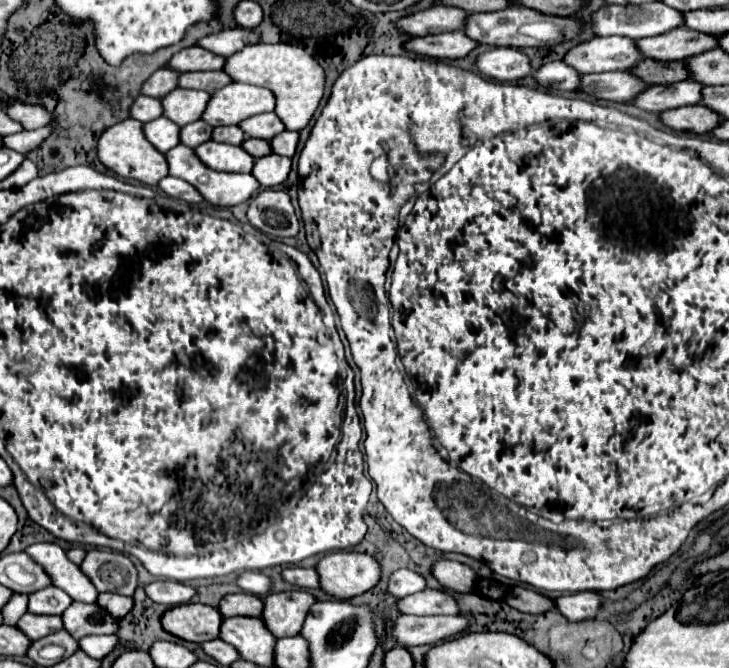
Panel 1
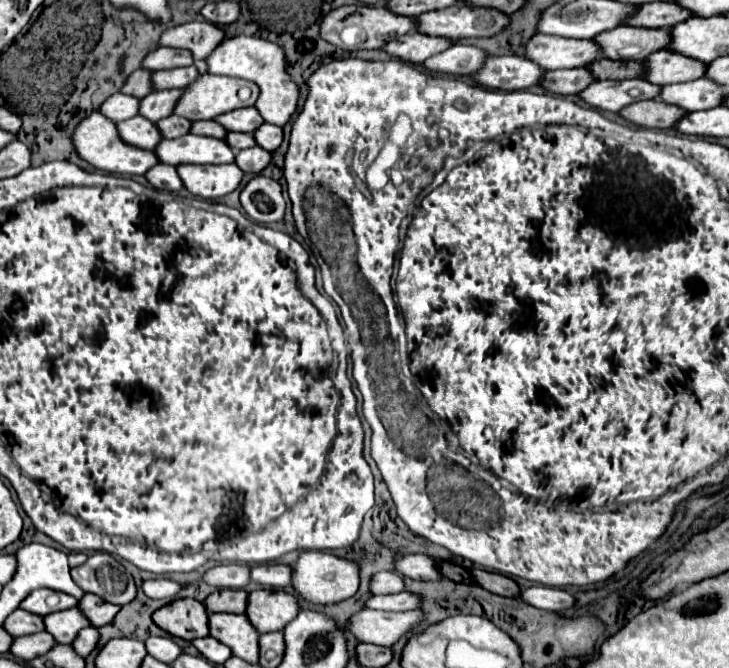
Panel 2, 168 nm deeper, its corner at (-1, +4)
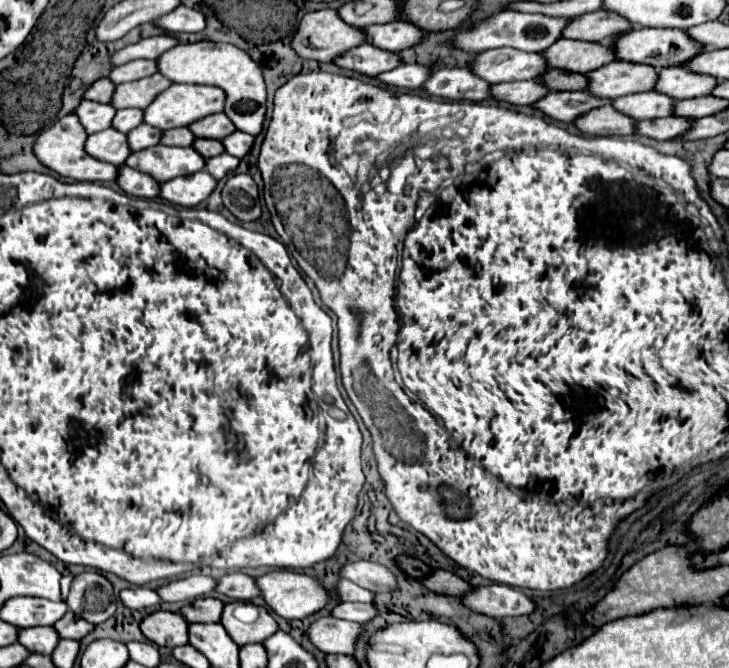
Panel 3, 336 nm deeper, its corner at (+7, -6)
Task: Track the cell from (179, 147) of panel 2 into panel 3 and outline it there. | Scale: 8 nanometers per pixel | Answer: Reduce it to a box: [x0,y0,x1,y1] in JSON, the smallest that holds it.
[126,144,204,182]

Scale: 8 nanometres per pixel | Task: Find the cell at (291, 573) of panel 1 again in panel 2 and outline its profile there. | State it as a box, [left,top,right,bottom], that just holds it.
[252,564,292,588]

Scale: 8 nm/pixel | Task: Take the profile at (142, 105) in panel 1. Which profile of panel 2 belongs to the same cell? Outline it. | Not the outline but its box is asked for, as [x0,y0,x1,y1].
[100,92,140,122]

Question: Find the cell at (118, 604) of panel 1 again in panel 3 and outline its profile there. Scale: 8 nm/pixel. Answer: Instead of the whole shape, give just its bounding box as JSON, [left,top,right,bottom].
[54,610,94,640]

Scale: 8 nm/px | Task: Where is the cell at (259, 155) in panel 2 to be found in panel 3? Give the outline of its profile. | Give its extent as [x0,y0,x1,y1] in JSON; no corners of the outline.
[204,154,240,180]

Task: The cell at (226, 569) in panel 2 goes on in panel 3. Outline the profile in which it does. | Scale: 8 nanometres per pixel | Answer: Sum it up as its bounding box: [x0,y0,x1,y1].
[156,574,216,602]

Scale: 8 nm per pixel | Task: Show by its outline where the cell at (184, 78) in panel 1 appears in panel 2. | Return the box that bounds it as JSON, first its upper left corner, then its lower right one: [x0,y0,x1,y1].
[152,66,198,88]

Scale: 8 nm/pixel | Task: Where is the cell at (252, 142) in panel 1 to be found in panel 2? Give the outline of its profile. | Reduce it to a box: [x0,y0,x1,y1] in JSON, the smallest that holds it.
[226,132,256,152]

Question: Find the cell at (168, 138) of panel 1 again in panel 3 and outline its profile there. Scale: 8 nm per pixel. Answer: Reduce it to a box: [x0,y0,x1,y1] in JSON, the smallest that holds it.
[86,128,130,166]

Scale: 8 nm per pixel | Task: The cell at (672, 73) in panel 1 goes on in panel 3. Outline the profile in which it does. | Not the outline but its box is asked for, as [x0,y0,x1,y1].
[538,68,586,90]

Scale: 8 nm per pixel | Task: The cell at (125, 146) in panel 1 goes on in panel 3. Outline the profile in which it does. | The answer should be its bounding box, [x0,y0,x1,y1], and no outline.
[32,114,116,182]

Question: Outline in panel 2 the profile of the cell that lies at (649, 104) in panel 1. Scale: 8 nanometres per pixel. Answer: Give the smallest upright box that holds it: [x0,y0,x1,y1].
[580,78,662,112]

